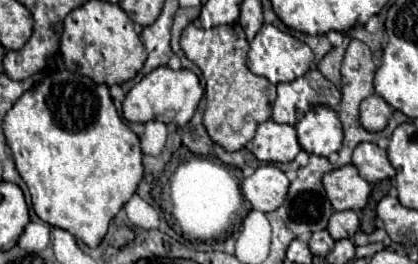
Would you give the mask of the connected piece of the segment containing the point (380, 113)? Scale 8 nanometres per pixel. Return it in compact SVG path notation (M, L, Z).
M371 94L369 98L365 98L361 102L361 108L359 108L359 114L361 114L361 126L369 132L379 132L387 126L389 118L393 116L393 110L391 106L377 94Z

